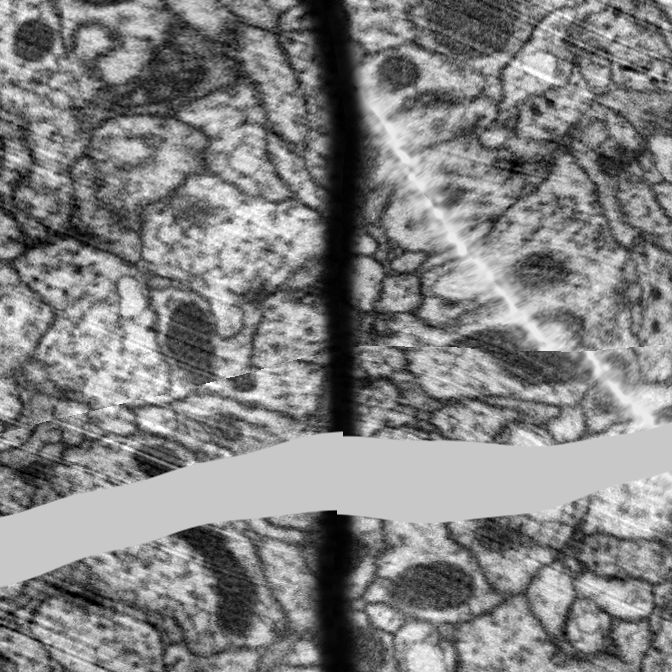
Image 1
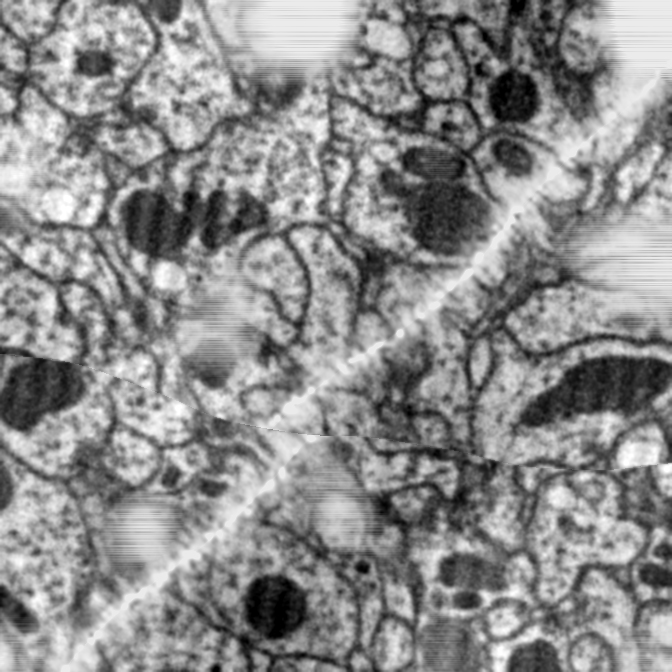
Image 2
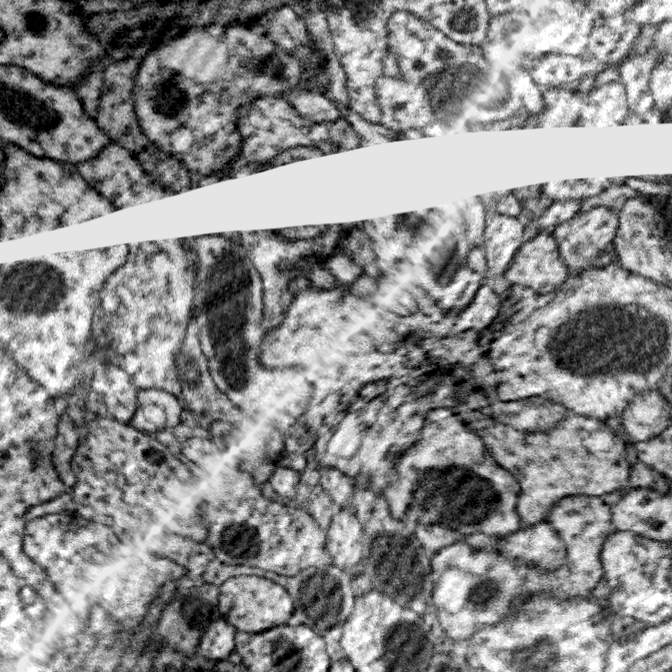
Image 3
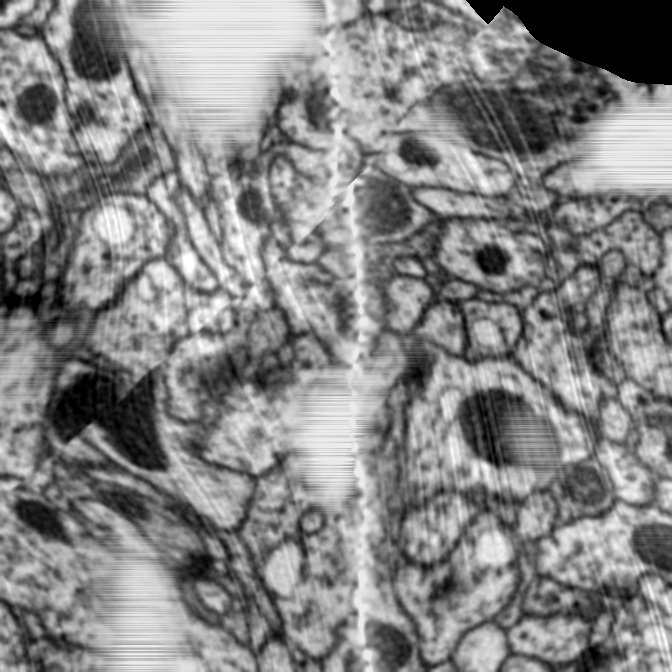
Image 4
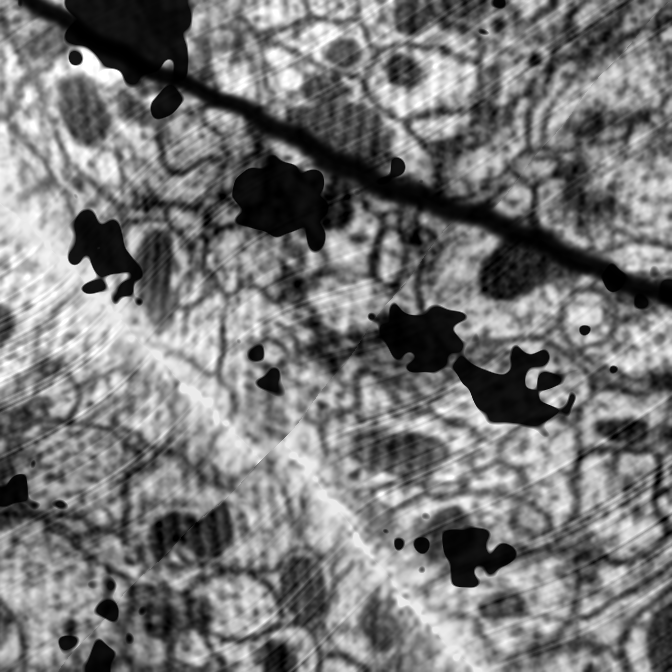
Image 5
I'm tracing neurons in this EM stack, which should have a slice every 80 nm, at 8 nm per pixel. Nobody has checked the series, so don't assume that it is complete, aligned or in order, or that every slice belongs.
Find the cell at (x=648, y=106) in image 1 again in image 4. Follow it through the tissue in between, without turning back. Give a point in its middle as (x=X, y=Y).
(x=662, y=217)

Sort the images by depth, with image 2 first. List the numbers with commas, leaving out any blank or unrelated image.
2, 5, 3, 4, 1

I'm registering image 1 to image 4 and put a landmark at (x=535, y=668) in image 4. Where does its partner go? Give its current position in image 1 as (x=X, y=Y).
(x=610, y=619)

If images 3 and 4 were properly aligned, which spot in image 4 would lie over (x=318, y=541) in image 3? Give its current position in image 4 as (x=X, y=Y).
(x=251, y=671)

